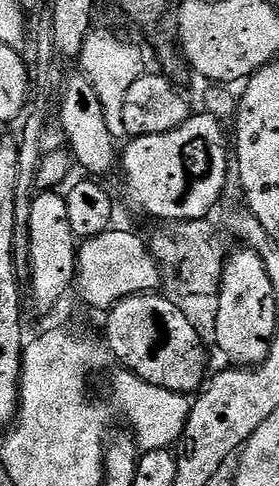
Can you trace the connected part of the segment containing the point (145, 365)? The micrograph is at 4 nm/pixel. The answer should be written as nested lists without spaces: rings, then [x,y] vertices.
[[[159,293],[129,296],[119,301],[105,315],[105,347],[118,366],[127,368],[149,385],[180,393],[198,392],[209,375],[207,351],[203,348],[198,329],[187,320],[185,312],[174,306],[178,307],[170,298]]]

